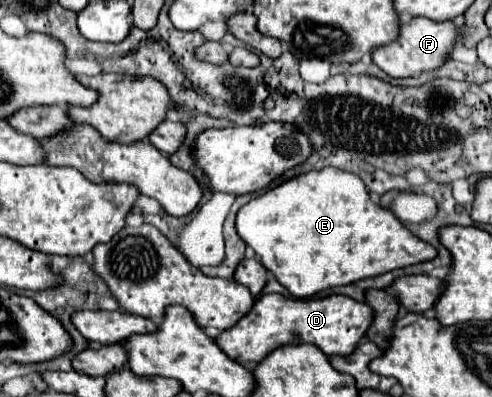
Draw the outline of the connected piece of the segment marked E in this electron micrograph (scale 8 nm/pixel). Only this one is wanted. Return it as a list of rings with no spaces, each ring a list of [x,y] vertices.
[[[335,167],[297,175],[251,199],[237,213],[237,233],[255,251],[261,265],[271,271],[277,281],[295,297],[311,297],[321,289],[349,285],[365,277],[375,277],[393,269],[433,259],[437,255],[429,243],[407,231],[391,211],[373,203],[357,175],[339,171]]]

